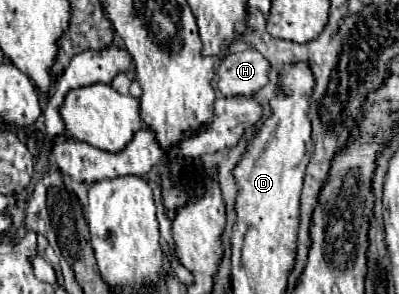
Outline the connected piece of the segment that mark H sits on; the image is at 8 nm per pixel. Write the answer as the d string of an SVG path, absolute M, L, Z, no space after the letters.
M255 49L233 51L219 63L217 75L223 95L253 95L269 83L269 61Z

